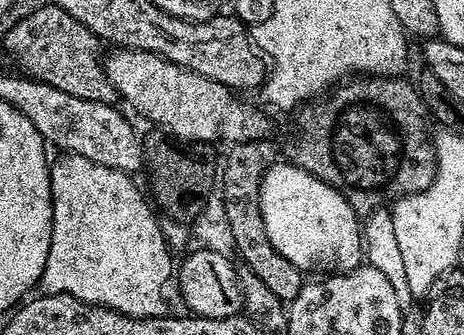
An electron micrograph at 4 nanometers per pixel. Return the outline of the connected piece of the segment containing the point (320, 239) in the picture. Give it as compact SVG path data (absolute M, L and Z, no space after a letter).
M270 164L259 195L263 227L271 247L296 269L322 269L322 274L350 273L363 261L363 225L349 200L323 183L308 168Z

